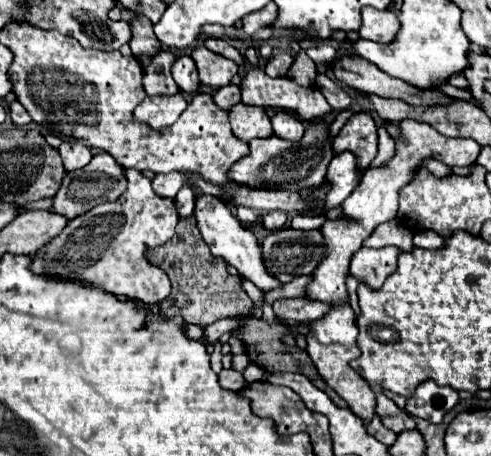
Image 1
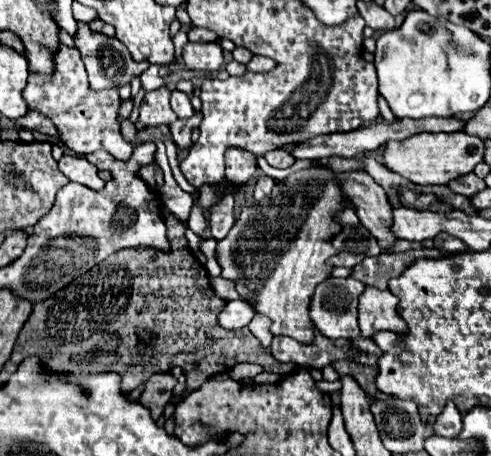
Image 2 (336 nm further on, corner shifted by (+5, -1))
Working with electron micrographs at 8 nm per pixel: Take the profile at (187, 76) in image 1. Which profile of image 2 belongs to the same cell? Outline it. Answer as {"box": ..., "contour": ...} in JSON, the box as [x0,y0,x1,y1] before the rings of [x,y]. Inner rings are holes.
{"box":[170,91,194,119],"contour":[[[172,91],[170,105],[172,105],[174,113],[176,113],[180,119],[188,119],[188,117],[194,115],[194,109],[192,109],[192,105],[190,105],[188,95],[184,95],[182,91]]]}

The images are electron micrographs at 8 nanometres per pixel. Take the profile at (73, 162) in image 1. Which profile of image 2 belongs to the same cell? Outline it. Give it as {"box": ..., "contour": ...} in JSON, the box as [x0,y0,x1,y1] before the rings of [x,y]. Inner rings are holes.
{"box":[58,153,104,191],"contour":[[[66,153],[66,155],[60,159],[58,169],[60,169],[60,173],[64,173],[70,181],[80,183],[80,185],[86,185],[86,187],[90,187],[90,189],[94,189],[94,191],[98,191],[98,189],[104,187],[104,181],[98,177],[98,169],[96,169],[92,163],[88,163],[84,157],[80,157],[80,155],[68,155],[68,153]]]}

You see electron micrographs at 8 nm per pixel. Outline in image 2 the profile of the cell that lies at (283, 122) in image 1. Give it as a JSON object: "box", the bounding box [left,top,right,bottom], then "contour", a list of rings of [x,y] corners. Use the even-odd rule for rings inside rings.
{"box":[264,149,294,169],"contour":[[[274,149],[274,151],[266,153],[264,157],[266,157],[268,165],[278,167],[278,169],[286,169],[286,167],[290,167],[294,163],[294,157],[286,149]]]}

